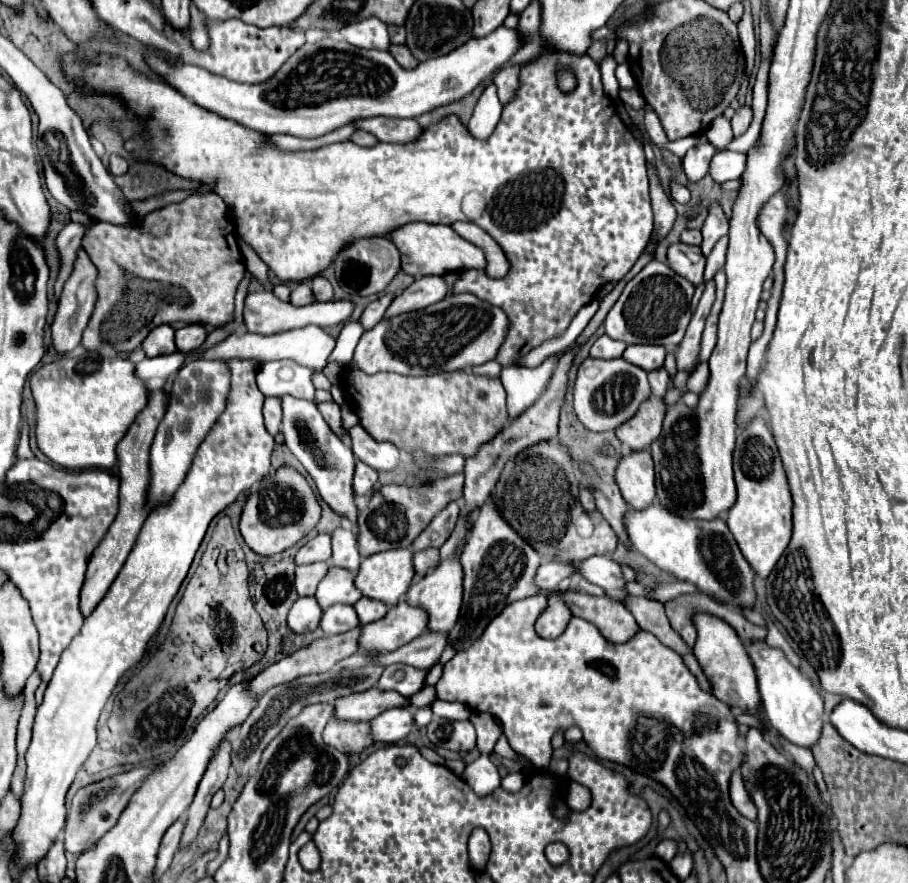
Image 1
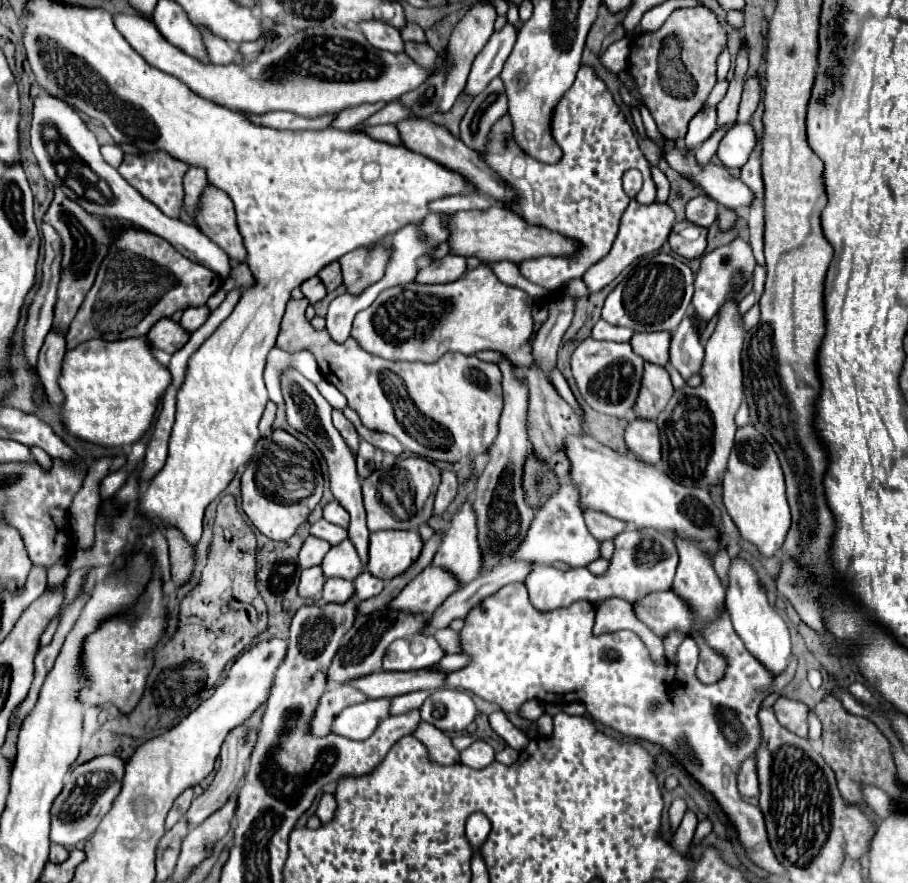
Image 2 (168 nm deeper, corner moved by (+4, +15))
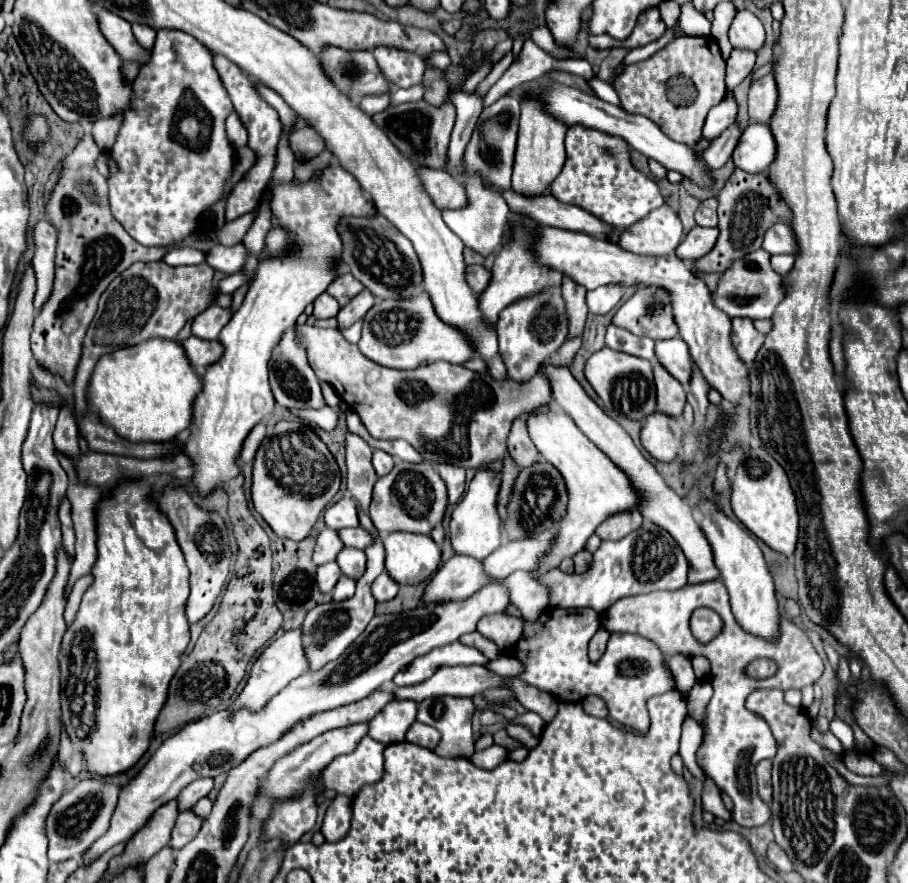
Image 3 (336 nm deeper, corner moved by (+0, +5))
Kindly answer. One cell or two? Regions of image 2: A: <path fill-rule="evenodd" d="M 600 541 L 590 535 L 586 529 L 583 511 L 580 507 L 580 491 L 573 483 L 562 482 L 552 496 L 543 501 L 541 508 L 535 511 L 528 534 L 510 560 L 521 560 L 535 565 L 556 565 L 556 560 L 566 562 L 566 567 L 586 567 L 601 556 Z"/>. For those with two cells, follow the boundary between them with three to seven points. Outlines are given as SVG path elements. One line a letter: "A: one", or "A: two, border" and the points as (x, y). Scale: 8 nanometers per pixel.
A: one

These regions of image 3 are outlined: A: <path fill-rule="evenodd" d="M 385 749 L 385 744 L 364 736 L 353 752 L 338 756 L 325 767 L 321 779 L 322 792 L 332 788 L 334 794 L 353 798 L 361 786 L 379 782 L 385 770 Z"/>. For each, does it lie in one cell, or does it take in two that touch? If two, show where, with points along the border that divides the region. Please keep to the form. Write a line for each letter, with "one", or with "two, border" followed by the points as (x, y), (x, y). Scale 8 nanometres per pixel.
A: one

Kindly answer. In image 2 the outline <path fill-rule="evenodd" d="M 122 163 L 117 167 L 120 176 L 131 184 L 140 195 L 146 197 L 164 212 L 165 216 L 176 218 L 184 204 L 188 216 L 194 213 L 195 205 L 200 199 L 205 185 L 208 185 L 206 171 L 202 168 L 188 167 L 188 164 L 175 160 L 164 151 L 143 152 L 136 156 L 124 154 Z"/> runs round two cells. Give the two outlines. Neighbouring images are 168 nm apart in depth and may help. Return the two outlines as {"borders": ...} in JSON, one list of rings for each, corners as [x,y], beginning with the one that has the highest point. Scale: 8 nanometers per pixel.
{"borders":[[[[164,151],[143,152],[139,156],[124,154],[123,159],[120,166],[117,167],[120,176],[136,188],[140,195],[156,204],[165,216],[178,217],[185,196],[183,177],[186,170],[189,170],[188,164],[175,160]]],[[[189,167],[186,170],[183,177],[183,190],[184,199],[183,204],[185,206],[185,211],[188,216],[192,216],[194,213],[195,205],[197,205],[200,199],[200,193],[202,193],[205,185],[208,185],[208,180],[206,177],[206,171],[202,168]]]]}

